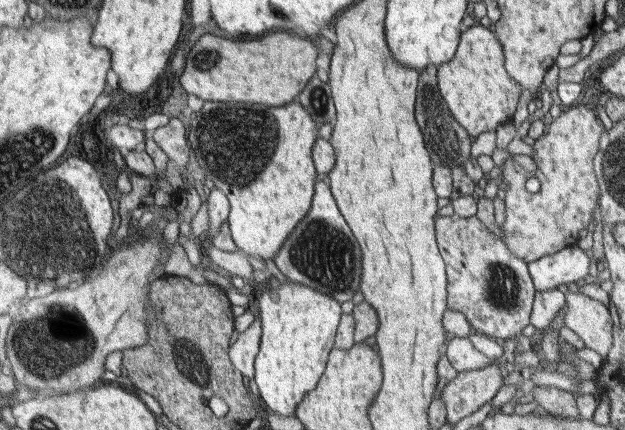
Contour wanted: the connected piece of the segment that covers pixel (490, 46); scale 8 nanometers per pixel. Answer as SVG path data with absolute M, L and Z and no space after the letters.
M483 25L463 29L460 43L453 58L445 64L438 65L439 96L445 106L449 107L455 120L473 137L488 131L495 131L499 124L511 121L517 110L522 86L507 72L502 44L491 28Z

